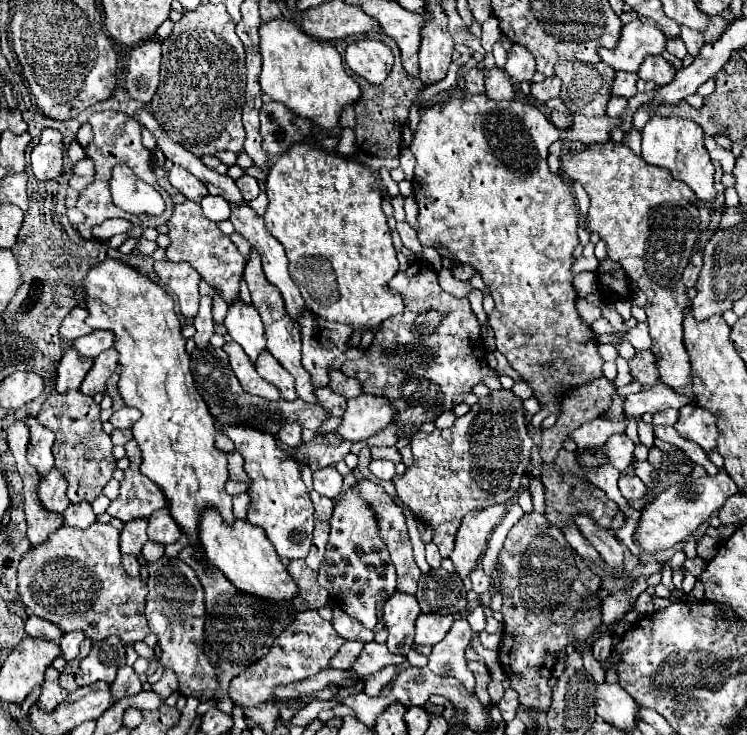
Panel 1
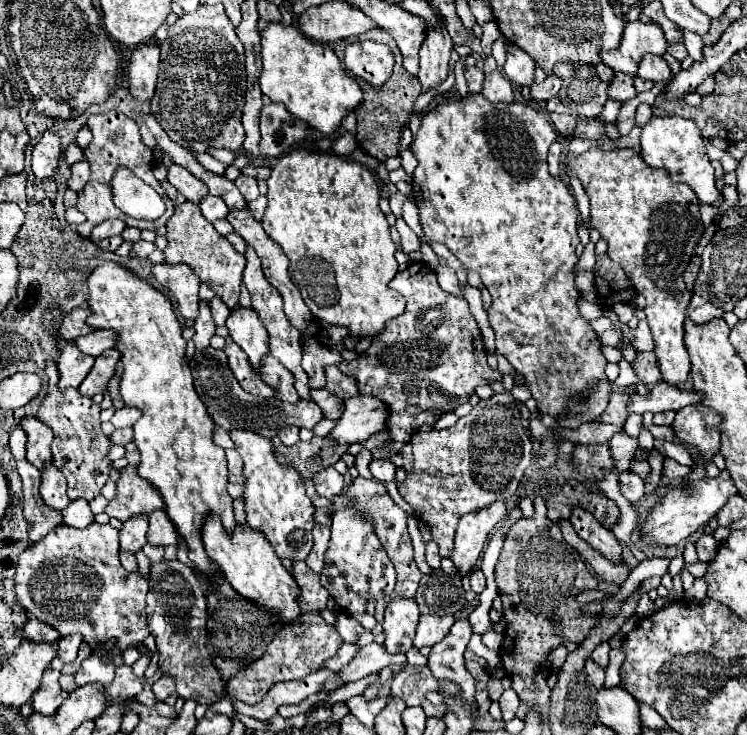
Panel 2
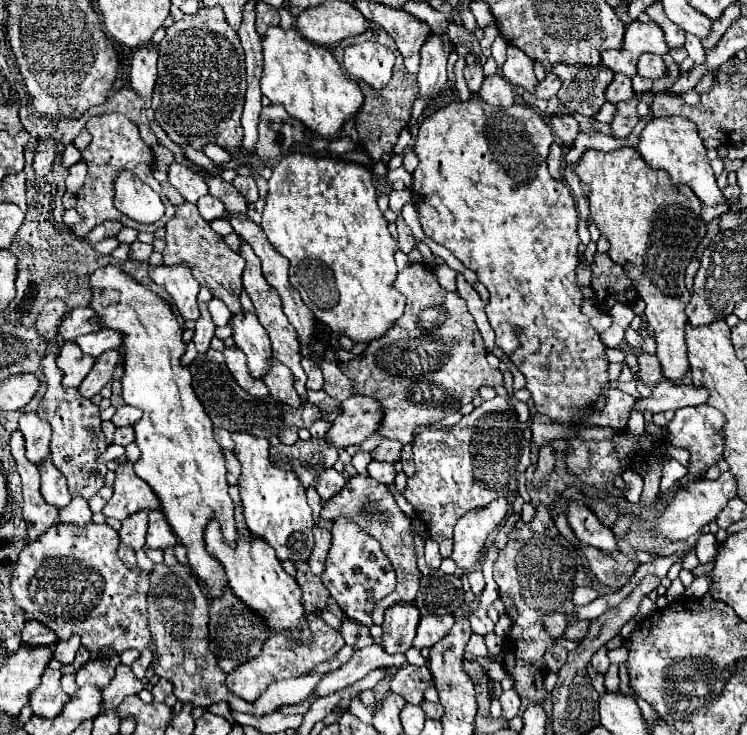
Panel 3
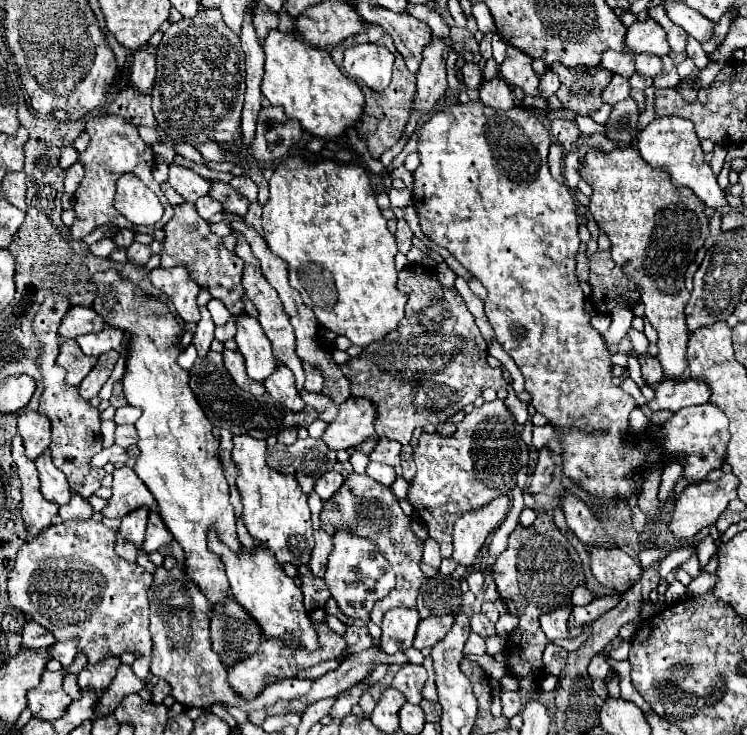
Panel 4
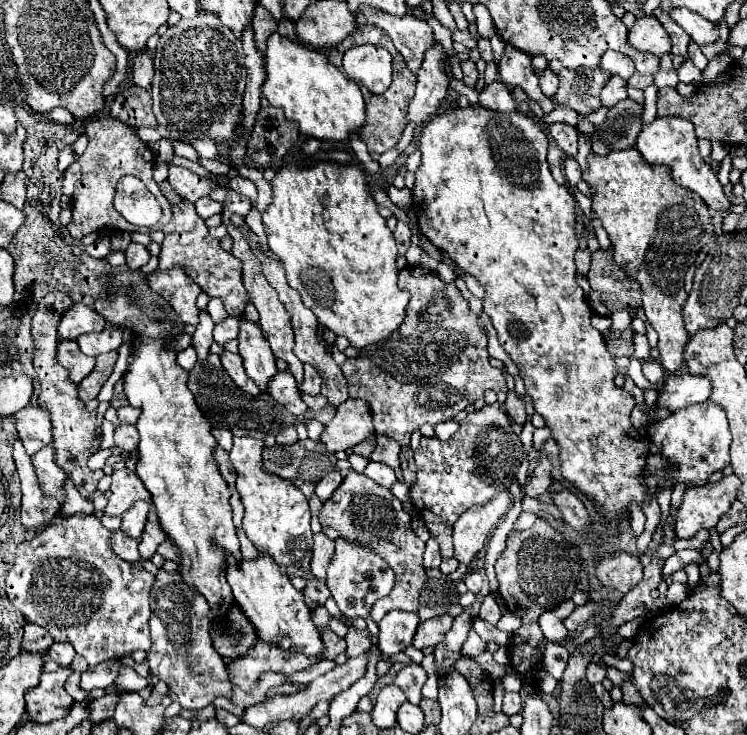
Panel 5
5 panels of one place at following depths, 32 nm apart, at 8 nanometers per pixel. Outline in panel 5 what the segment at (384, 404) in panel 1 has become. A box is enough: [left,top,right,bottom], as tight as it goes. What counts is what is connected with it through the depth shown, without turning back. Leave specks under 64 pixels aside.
[320,398,374,452]

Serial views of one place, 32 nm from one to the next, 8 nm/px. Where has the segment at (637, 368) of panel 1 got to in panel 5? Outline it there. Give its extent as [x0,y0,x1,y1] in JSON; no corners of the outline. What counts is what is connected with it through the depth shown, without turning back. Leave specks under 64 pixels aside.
[642,358,664,384]

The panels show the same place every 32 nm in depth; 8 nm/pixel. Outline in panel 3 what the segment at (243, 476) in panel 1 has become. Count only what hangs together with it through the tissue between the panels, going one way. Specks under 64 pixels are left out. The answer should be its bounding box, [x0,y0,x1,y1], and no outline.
[224,450,240,484]

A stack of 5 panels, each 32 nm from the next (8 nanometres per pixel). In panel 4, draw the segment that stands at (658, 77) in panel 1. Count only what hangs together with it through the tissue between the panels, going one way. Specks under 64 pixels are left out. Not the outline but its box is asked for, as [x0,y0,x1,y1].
[636,54,662,78]

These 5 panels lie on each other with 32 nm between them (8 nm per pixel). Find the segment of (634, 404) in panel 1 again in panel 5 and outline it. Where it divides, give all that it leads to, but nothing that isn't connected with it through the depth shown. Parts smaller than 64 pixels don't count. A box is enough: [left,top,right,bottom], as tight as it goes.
[656,374,710,412]

